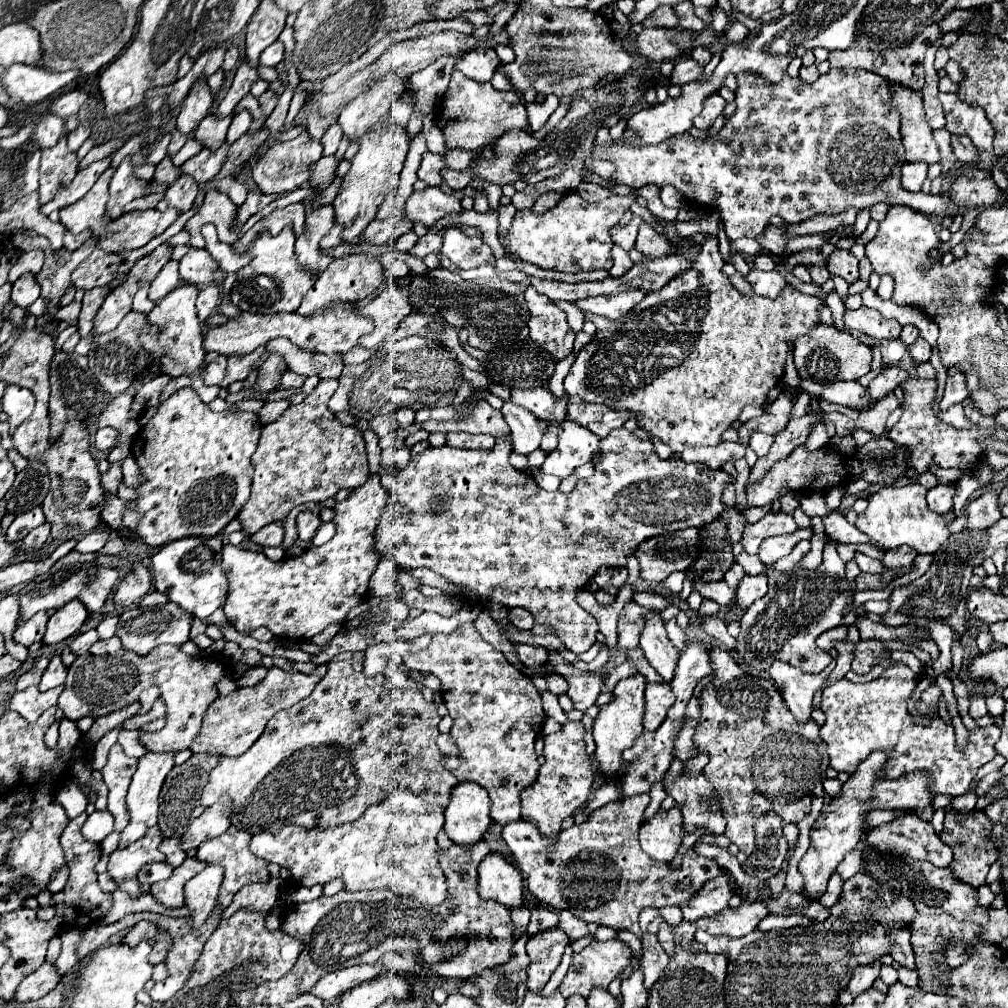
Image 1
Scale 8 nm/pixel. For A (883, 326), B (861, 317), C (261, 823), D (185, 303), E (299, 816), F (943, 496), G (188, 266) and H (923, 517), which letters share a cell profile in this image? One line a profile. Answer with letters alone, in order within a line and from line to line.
A B
C E
D
F
G
H

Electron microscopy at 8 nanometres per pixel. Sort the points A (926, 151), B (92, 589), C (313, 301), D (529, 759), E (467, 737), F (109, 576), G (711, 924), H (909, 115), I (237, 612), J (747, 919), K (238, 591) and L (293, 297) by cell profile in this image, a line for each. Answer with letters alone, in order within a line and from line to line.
A H
B F
C
D E
G J
I K
L

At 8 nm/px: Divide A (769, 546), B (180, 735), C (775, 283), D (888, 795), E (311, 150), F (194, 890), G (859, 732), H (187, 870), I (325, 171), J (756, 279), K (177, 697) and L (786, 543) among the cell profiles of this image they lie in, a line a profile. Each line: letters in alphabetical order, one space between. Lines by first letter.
A L
B K
C J
D
E
F
G
H
I

